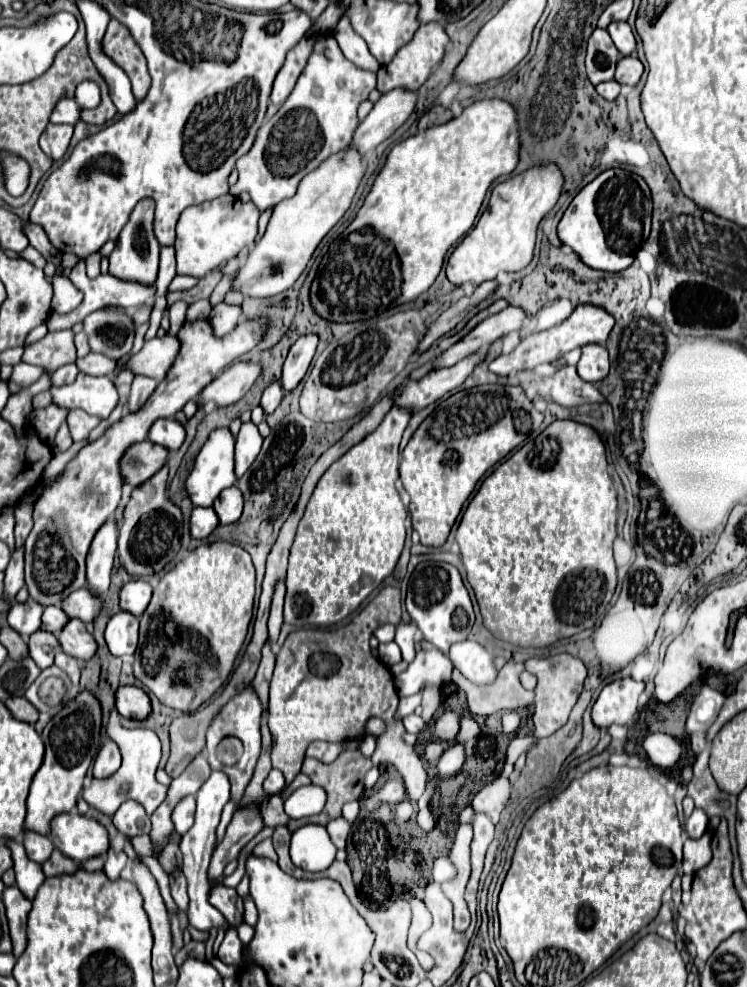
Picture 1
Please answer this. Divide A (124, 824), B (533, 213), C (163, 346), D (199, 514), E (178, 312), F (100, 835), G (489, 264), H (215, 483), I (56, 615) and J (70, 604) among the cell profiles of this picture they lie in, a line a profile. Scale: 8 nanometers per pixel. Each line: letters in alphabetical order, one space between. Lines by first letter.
A
B G
C
D
E
F
H
I
J

